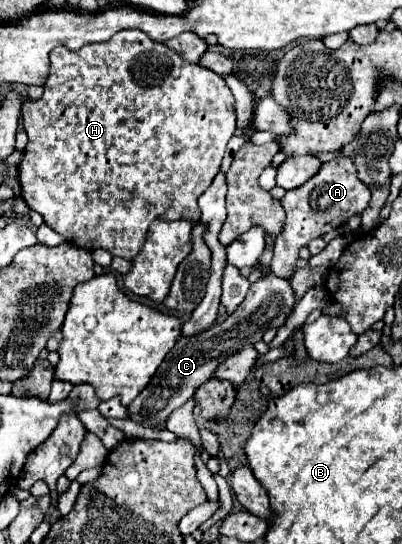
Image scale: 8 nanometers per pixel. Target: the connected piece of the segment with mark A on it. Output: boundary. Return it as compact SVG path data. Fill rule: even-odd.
M334 157L326 161L310 181L306 181L296 189L286 191L286 195L280 201L286 211L286 223L274 245L274 257L270 269L274 275L288 279L294 273L292 269L298 261L300 247L308 245L312 239L322 237L332 229L338 229L352 215L362 213L370 203L370 189L356 177L356 165L352 163L352 159Z

